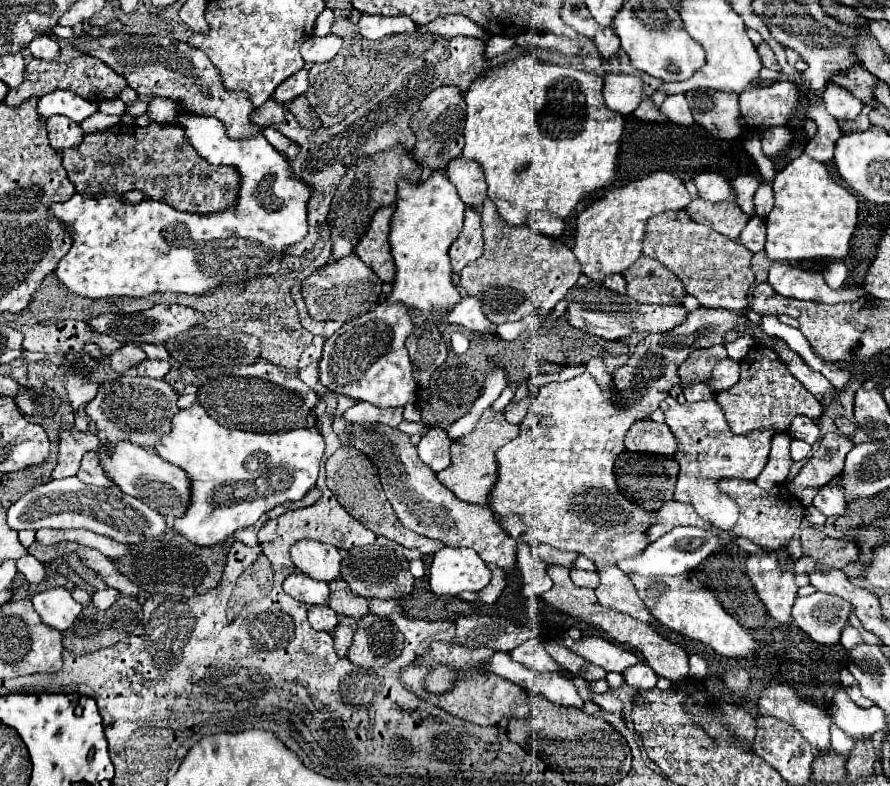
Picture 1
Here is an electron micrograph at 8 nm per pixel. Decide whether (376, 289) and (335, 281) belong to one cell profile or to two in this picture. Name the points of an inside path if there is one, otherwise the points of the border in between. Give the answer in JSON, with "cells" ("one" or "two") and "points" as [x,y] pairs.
{"cells":"one","points":[[355,284]]}

